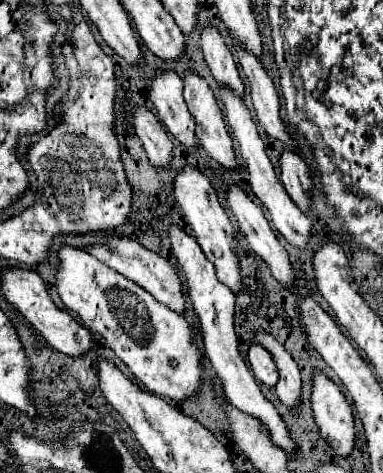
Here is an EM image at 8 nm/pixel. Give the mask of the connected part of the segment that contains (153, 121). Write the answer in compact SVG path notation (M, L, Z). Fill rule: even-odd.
M137 105L133 109L133 127L137 137L143 141L149 161L159 167L169 165L173 143L169 141L167 131L163 129L161 121L153 115L153 111L145 105Z

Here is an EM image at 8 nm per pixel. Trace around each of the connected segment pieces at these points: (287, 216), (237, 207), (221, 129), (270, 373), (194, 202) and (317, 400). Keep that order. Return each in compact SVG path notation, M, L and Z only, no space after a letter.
M219 83L219 93L221 93L221 99L223 99L223 105L225 105L225 115L227 115L227 121L231 125L231 131L233 131L233 137L239 145L239 155L241 159L245 161L245 167L247 167L247 173L249 173L249 185L251 185L251 191L259 197L259 201L267 207L269 215L271 215L271 221L275 223L277 231L293 245L293 247L299 247L303 249L309 241L309 233L311 233L311 219L291 201L291 197L287 195L287 191L283 189L279 177L277 177L277 171L275 167L271 165L267 153L265 153L265 143L263 139L259 137L257 129L255 129L255 123L251 119L251 113L247 109L247 105L243 103L243 99L235 93L235 91L227 91L223 83Z
M231 183L231 185L227 187L227 205L229 205L229 209L231 209L235 221L239 223L239 231L247 237L251 249L253 249L263 261L267 261L267 265L271 267L271 273L275 275L275 279L277 279L281 285L293 287L293 273L291 273L291 263L289 263L287 251L285 251L285 249L281 247L281 243L277 241L277 237L275 237L271 225L267 223L267 219L265 219L261 207L255 205L253 199L249 197L249 193L247 193L241 185L237 185L237 183Z
M187 71L187 75L183 77L183 97L185 97L185 103L189 107L191 117L197 123L195 133L197 133L199 145L207 151L209 157L213 157L225 169L237 169L237 159L235 159L235 153L233 153L233 141L229 137L229 131L227 131L227 127L223 123L221 109L219 109L219 105L215 101L215 95L213 95L211 87L207 85L207 81L203 77L199 77L195 71Z
M249 345L247 363L253 369L253 375L255 375L257 381L261 381L269 387L275 387L275 383L279 379L279 373L277 373L277 367L275 367L267 349L263 349L261 345Z
M183 165L175 173L175 179L173 179L173 195L175 195L175 201L179 203L179 207L183 209L187 223L195 231L197 243L201 245L207 259L215 265L219 281L223 281L233 293L237 293L241 289L241 277L239 277L239 265L237 265L239 261L235 255L235 243L233 243L233 223L231 223L231 219L227 219L225 209L219 205L213 185L197 167Z
M319 369L311 373L311 409L323 439L339 457L353 449L353 413L341 389Z

